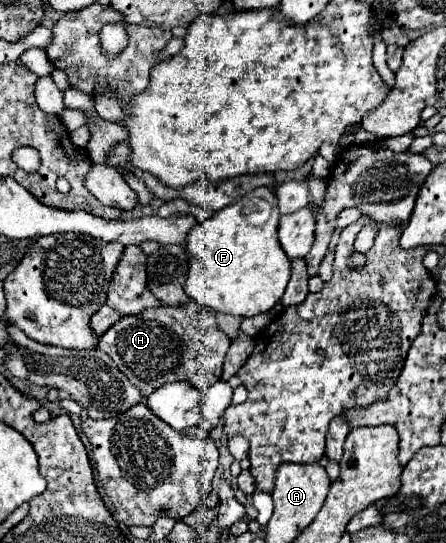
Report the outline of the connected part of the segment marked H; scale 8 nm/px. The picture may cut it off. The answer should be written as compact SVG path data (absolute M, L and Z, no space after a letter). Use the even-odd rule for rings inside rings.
M189 300L185 306L147 308L139 316L123 316L101 338L99 350L109 354L115 366L135 384L143 396L167 382L187 380L205 392L221 378L221 366L231 340L219 330L215 312Z

